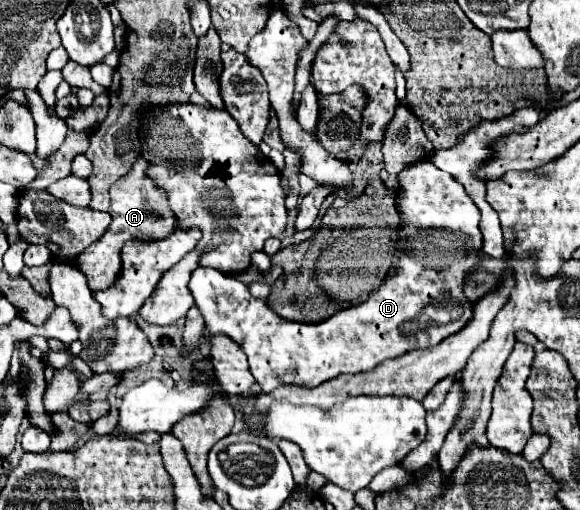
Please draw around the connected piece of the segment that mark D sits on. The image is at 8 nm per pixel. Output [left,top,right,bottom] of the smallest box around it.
[189,250,479,394]

